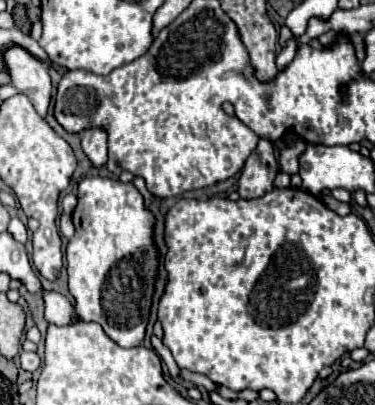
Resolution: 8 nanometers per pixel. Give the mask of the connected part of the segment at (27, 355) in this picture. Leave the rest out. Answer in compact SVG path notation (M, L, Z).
M22 352L20 362L22 362L22 368L28 372L34 372L40 366L40 358L36 352Z

